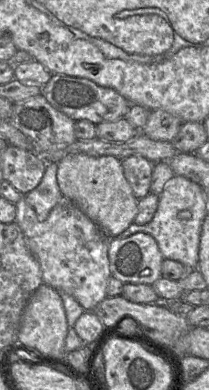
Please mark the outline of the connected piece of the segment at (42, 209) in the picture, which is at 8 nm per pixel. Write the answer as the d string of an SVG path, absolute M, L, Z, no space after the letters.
M46 163L41 182L35 189L25 194L24 198L34 209L37 219L43 222L62 196L57 183L57 163Z

